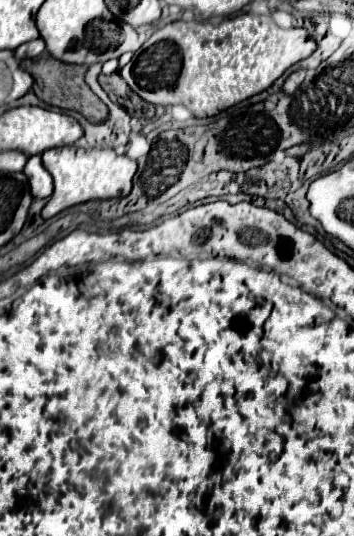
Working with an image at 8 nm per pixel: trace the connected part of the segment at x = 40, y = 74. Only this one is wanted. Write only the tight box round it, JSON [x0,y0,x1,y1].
[23,52,107,124]

